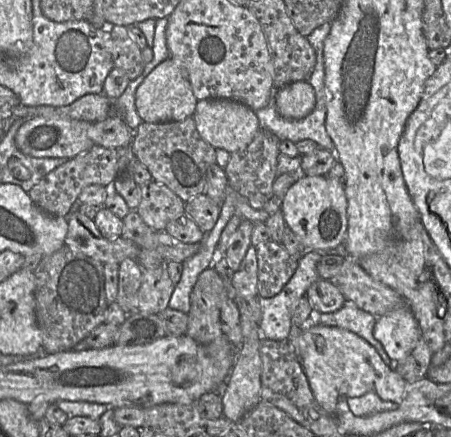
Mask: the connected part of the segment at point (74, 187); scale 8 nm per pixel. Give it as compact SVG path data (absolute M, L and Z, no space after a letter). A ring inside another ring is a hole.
M94 144L90 149L68 159L62 165L42 177L28 191L28 195L35 205L49 215L67 217L73 203L77 200L79 193L85 186L99 184L108 187L111 191L115 191L113 189L113 180L117 161L118 151L116 148Z

